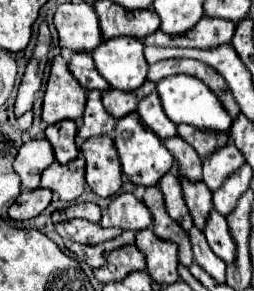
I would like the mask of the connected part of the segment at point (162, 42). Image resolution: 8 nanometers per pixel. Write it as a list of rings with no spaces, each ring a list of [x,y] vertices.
[[[204,16],[192,30],[182,36],[164,36],[162,30],[144,38],[146,46],[178,46],[178,48],[198,48],[210,50],[222,44],[228,44],[234,34],[234,24],[228,20]]]

